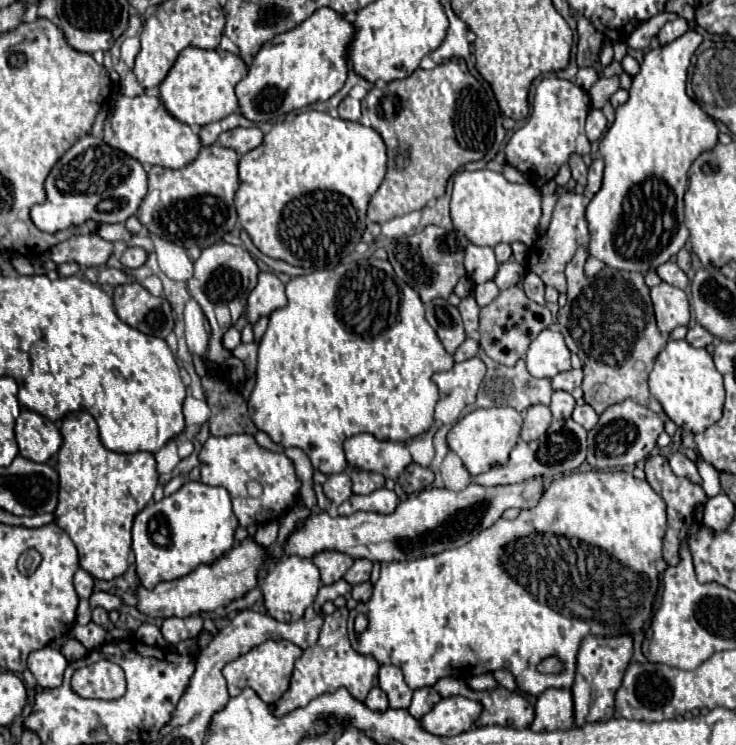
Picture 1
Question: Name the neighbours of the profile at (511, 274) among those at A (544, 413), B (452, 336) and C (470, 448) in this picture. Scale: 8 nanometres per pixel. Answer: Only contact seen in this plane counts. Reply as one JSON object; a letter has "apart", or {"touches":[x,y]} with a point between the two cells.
{"A":"apart","B":"apart","C":"apart"}

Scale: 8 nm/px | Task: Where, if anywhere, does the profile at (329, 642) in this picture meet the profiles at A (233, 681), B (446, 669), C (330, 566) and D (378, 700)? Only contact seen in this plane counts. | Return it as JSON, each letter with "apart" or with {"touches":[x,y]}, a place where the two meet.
{"A":{"touches":[291,677]},"B":{"touches":[353,646]},"C":"apart","D":{"touches":[369,691]}}

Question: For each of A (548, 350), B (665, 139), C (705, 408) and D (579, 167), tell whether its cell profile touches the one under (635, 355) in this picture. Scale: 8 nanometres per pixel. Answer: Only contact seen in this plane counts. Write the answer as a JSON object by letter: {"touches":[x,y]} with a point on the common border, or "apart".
{"A":{"touches":[564,340]},"B":{"touches":[625,270]},"C":{"touches":[648,380]},"D":"apart"}

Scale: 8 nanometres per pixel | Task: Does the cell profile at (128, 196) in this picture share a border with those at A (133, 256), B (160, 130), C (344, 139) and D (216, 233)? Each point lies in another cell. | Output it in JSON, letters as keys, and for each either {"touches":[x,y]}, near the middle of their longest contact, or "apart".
{"A":"apart","B":{"touches":[124,152]},"C":"apart","D":{"touches":[146,191]}}

